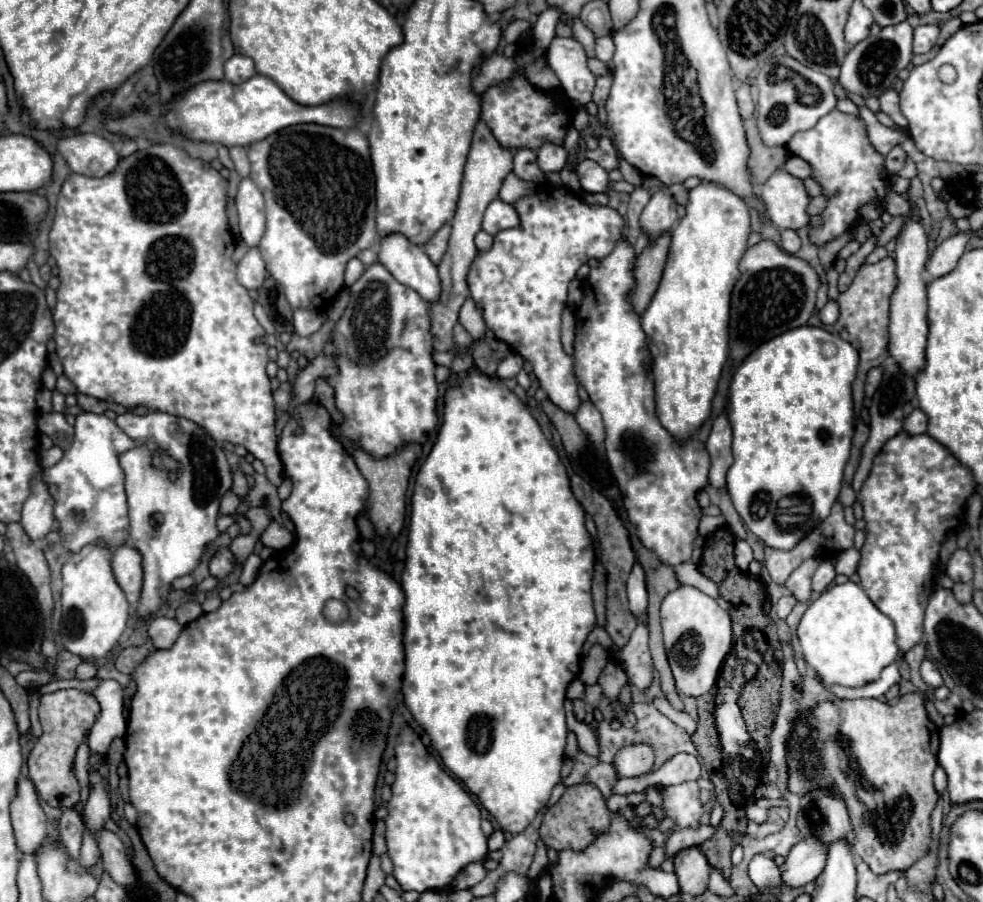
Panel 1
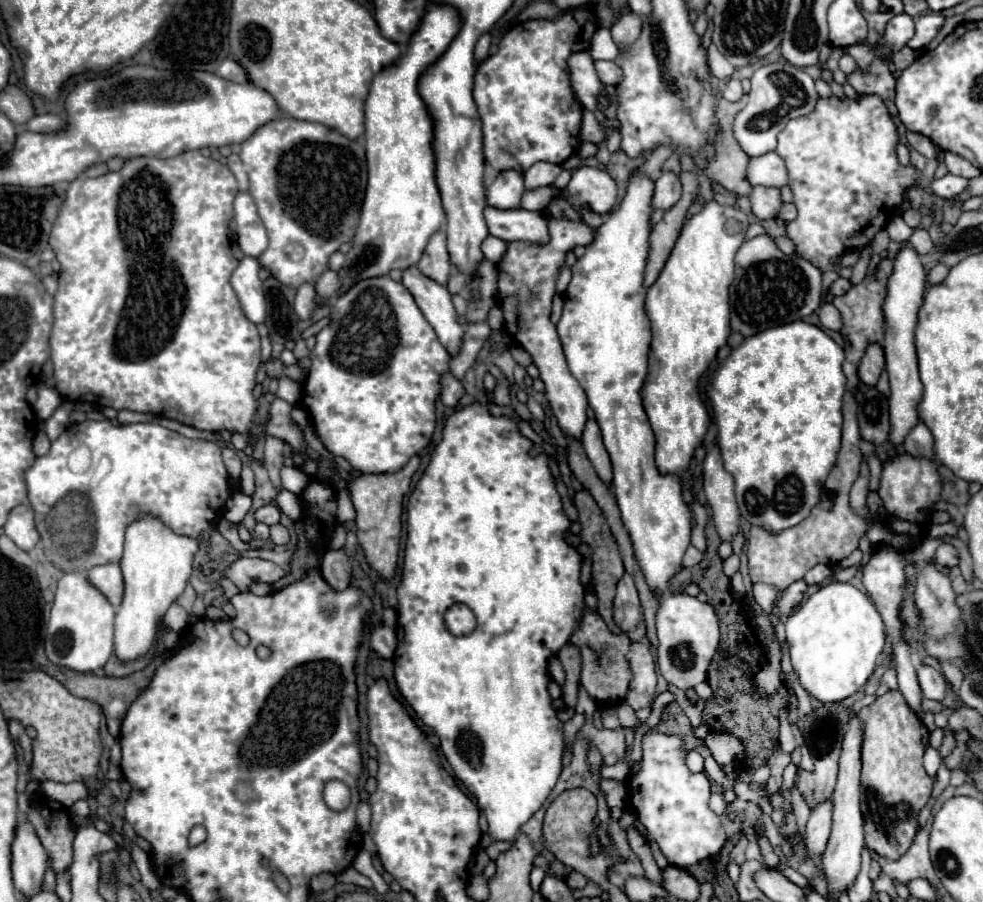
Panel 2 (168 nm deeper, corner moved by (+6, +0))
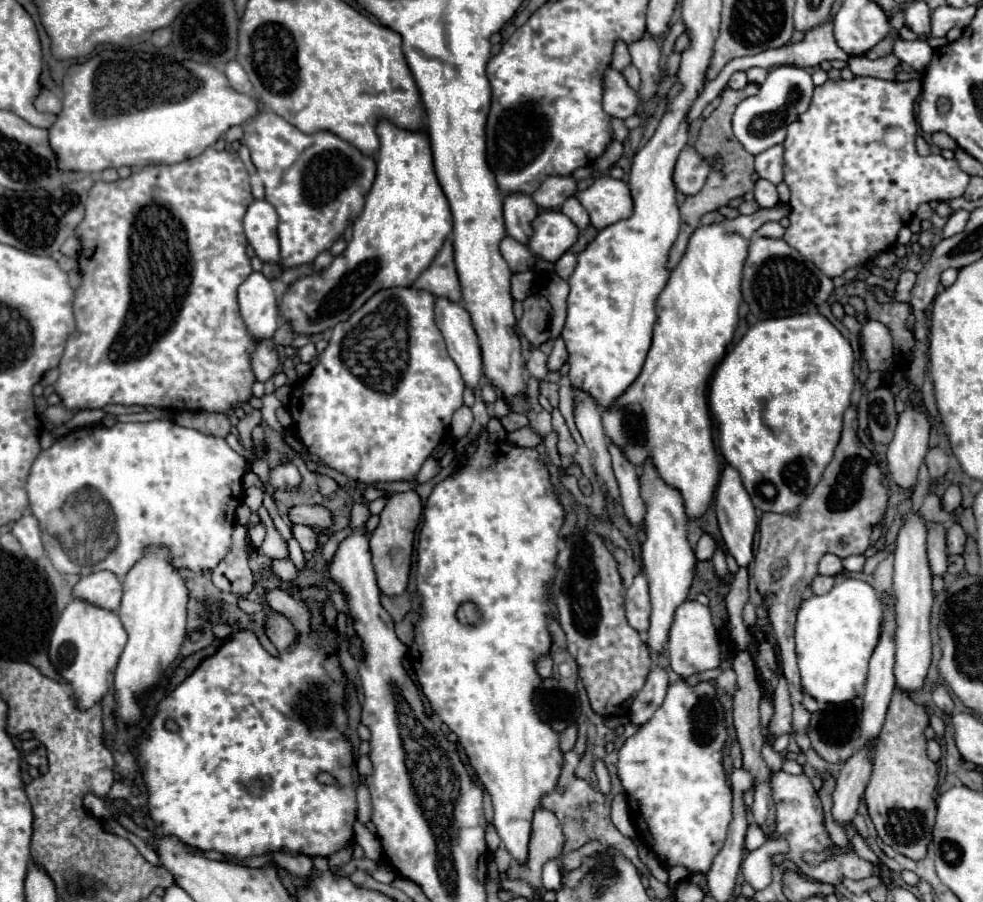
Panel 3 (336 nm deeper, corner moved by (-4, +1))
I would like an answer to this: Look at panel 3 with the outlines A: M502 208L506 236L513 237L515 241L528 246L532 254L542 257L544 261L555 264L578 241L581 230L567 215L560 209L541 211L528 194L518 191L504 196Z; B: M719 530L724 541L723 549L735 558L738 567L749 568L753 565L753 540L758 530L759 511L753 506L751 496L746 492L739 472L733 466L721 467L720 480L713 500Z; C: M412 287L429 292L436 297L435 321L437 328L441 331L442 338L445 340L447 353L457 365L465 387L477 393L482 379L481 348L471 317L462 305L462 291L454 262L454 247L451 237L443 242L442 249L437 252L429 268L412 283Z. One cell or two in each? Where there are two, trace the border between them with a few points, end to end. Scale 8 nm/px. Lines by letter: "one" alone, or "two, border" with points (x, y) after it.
A: two, border (541, 211), (532, 220), (533, 232), (529, 236), (528, 245)
B: one
C: two, border (436, 298), (444, 296), (454, 302), (461, 302)

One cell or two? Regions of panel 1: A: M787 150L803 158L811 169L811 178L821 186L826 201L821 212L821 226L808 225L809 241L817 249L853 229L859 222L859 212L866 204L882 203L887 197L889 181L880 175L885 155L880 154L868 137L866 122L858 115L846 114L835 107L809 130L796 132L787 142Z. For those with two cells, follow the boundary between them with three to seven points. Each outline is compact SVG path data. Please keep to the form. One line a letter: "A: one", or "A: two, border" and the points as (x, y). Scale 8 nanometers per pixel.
A: one

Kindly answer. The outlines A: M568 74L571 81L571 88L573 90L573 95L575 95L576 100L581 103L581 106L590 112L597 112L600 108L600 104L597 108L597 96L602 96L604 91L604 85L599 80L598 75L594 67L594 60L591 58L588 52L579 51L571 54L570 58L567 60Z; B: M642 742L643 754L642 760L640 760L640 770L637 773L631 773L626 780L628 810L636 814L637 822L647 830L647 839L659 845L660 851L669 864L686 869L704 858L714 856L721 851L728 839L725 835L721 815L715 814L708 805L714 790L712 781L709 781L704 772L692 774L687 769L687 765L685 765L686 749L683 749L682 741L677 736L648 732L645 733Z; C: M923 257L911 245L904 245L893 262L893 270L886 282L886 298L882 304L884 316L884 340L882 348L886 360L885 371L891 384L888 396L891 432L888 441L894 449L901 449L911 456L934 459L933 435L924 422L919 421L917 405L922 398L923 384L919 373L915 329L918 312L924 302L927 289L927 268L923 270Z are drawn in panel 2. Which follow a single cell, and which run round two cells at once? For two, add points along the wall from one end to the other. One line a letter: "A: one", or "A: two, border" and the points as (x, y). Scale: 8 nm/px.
A: one
B: one
C: two, border (920, 422), (903, 438), (901, 448)

